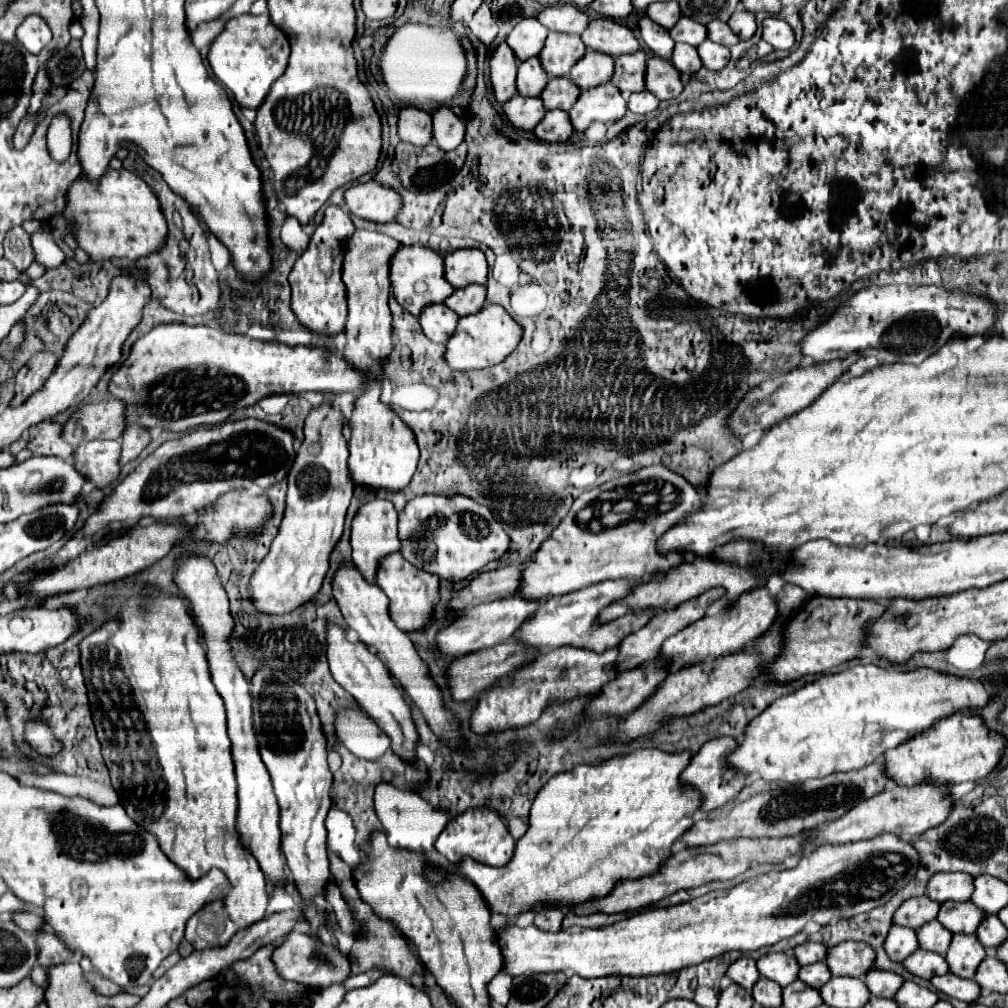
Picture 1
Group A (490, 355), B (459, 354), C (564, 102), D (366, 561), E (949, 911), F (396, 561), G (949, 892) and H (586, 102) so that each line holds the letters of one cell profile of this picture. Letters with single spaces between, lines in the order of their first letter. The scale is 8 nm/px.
A B
C
D
E
F
G
H

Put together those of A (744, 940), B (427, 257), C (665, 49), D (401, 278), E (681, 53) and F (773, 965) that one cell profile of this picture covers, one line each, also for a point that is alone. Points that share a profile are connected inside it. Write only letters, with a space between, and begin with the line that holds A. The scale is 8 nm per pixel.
A
B D
C
E
F

